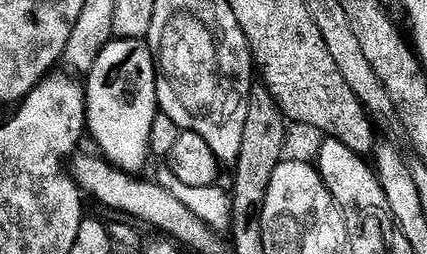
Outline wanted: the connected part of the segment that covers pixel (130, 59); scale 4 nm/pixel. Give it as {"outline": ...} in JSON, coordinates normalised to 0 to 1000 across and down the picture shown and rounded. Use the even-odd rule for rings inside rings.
{"outline":[[[260,150],[199,287],[201,496],[232,602],[302,685],[330,681],[351,610],[351,516],[372,437],[361,374],[365,272],[351,177],[333,150]]]}

